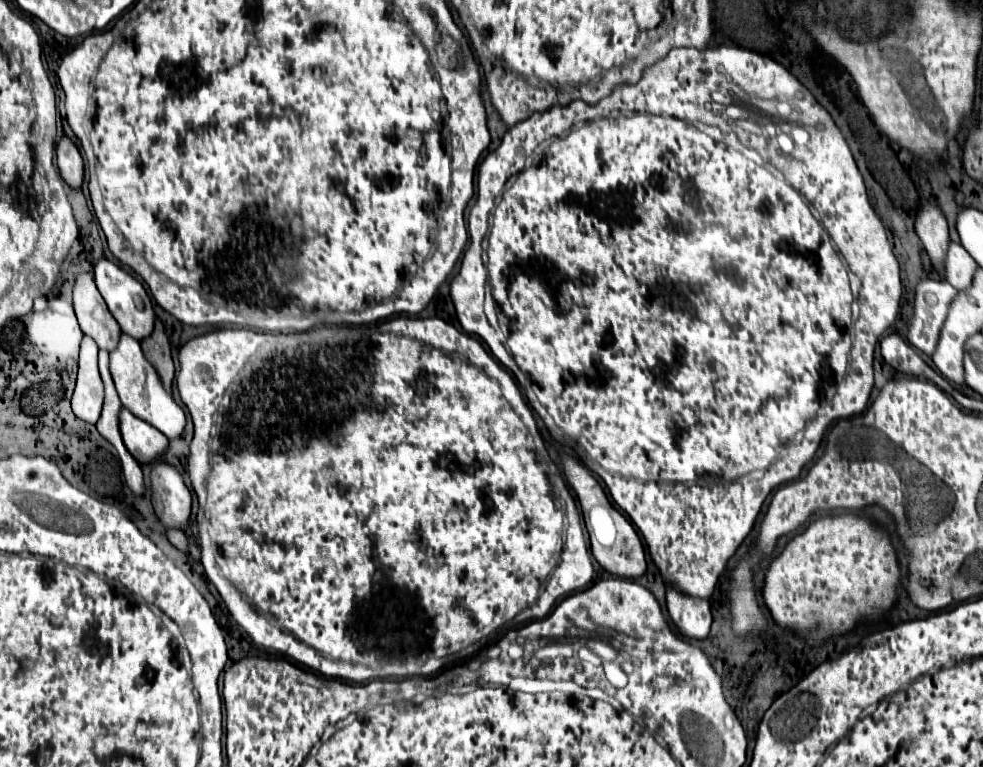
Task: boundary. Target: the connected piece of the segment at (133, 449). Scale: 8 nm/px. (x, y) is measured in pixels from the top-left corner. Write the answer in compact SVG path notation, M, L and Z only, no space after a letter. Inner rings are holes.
M125 408L121 410L121 434L129 454L139 464L151 464L159 460L169 448L169 440L157 428L151 428L147 422L135 418Z

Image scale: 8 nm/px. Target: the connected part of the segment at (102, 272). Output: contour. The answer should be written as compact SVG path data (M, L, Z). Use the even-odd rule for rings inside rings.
M101 258L95 266L95 284L97 284L97 290L101 292L103 300L107 302L111 314L115 316L117 324L121 326L123 334L129 334L131 338L135 338L139 342L145 340L147 336L151 336L153 326L155 326L153 304L151 304L151 298L145 292L143 284L133 274L129 274L125 268L109 262L107 258Z

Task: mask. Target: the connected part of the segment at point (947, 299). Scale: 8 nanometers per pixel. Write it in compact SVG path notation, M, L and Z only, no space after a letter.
M925 278L917 284L913 320L909 324L907 338L923 354L933 356L943 322L955 296L957 290L947 282L935 282L931 278Z

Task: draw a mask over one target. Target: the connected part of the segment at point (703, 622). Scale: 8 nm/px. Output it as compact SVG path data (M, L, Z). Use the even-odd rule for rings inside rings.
M673 588L667 590L667 610L679 634L691 640L705 640L711 628L711 610L707 600L681 596Z

